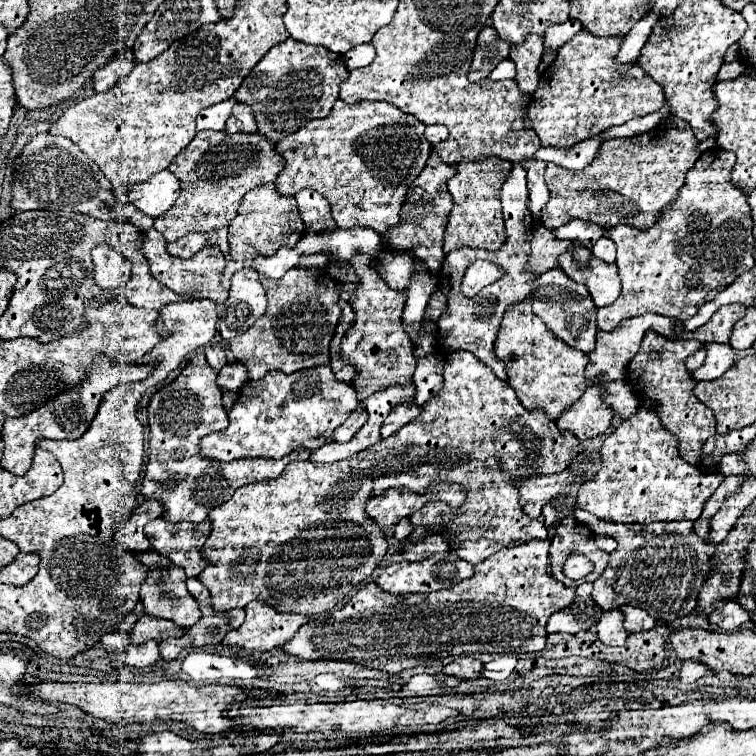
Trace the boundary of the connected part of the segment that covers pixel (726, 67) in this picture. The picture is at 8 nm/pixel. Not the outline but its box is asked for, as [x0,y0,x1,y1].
[717,60,747,82]

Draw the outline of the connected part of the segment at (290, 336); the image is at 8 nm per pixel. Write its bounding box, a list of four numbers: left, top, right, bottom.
[229,268,343,380]

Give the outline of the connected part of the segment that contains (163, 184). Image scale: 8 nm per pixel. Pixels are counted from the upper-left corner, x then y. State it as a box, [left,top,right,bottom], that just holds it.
[129,170,179,218]

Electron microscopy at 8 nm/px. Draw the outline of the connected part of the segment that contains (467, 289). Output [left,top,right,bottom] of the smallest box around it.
[461,262,503,298]

